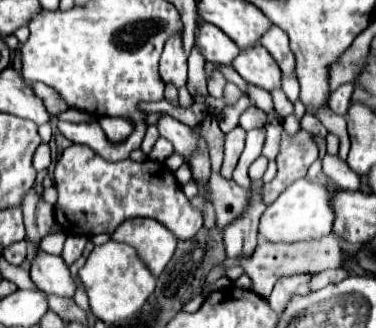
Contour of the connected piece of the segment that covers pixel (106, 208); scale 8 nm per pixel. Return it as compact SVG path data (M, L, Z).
M69 145L57 161L53 177L59 193L55 203L55 221L67 235L91 237L97 233L113 233L119 223L133 217L157 219L177 239L193 237L203 225L201 213L189 205L173 173L157 161L135 163L125 159L109 163L87 145Z

